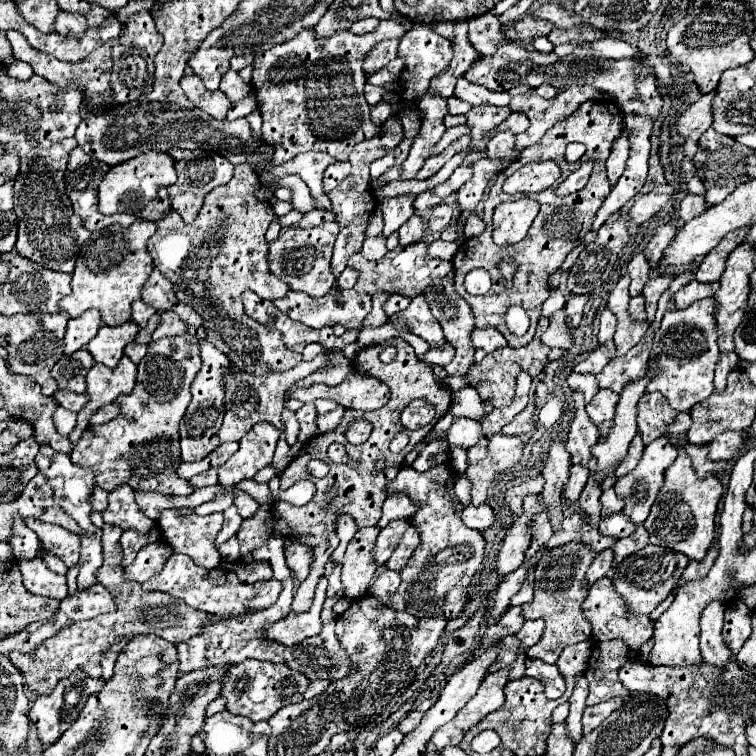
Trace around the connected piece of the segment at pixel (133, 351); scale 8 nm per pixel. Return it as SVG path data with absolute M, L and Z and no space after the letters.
M130 342L130 344L124 348L124 354L126 354L134 364L138 364L138 362L144 358L144 354L146 354L146 346L142 346L142 344L138 344L138 342Z

